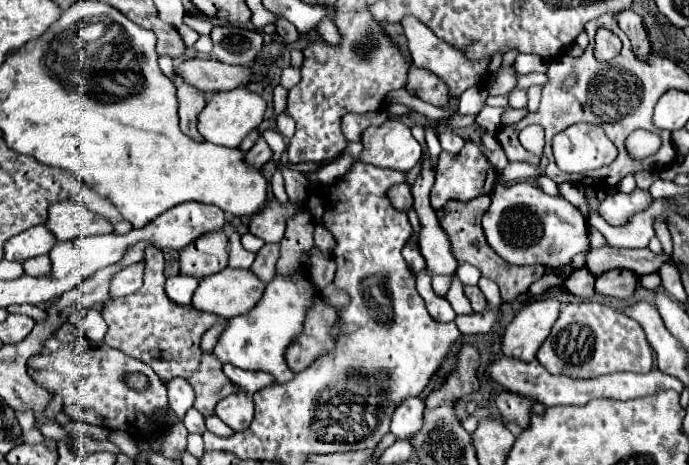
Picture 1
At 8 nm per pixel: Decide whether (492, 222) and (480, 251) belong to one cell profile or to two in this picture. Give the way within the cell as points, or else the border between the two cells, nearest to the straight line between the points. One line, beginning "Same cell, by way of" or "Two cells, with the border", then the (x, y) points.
Two cells, with the border (490, 194), (491, 204), (483, 215), (482, 228), (491, 249), (508, 264), (516, 266), (539, 264), (547, 268)

